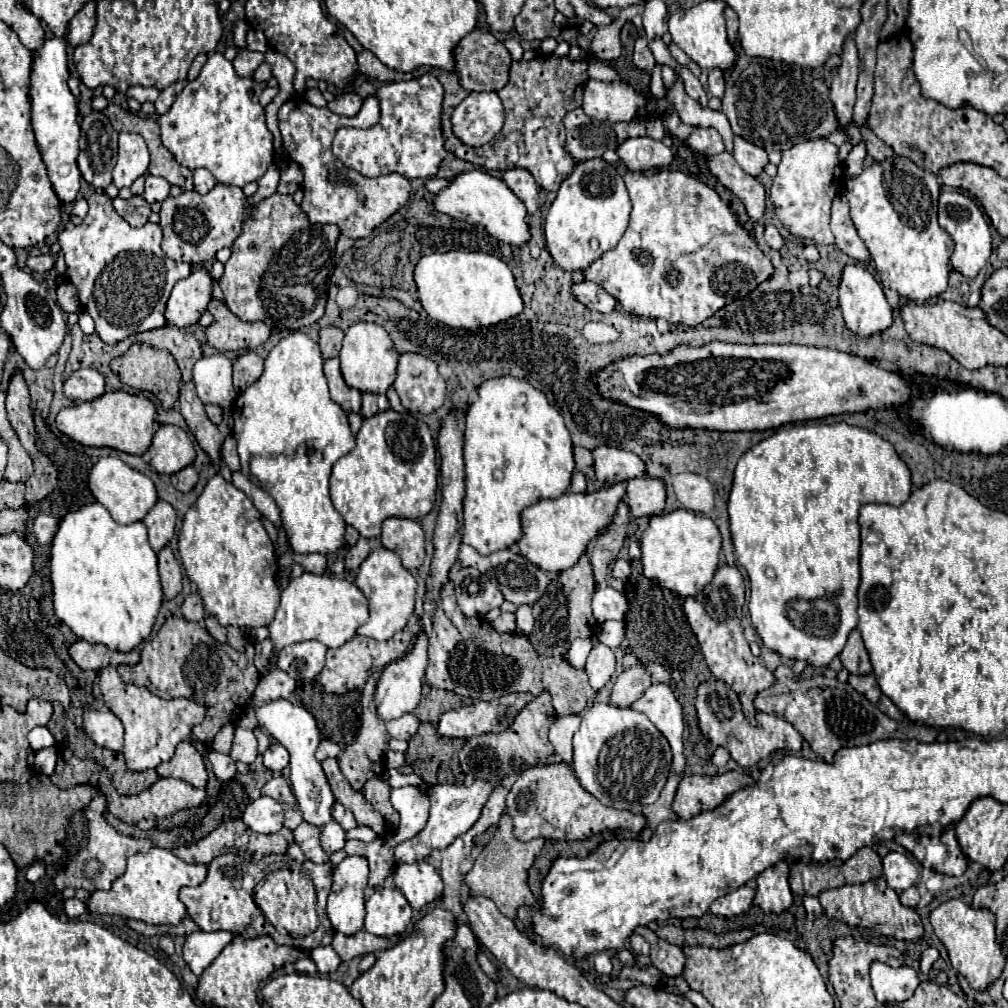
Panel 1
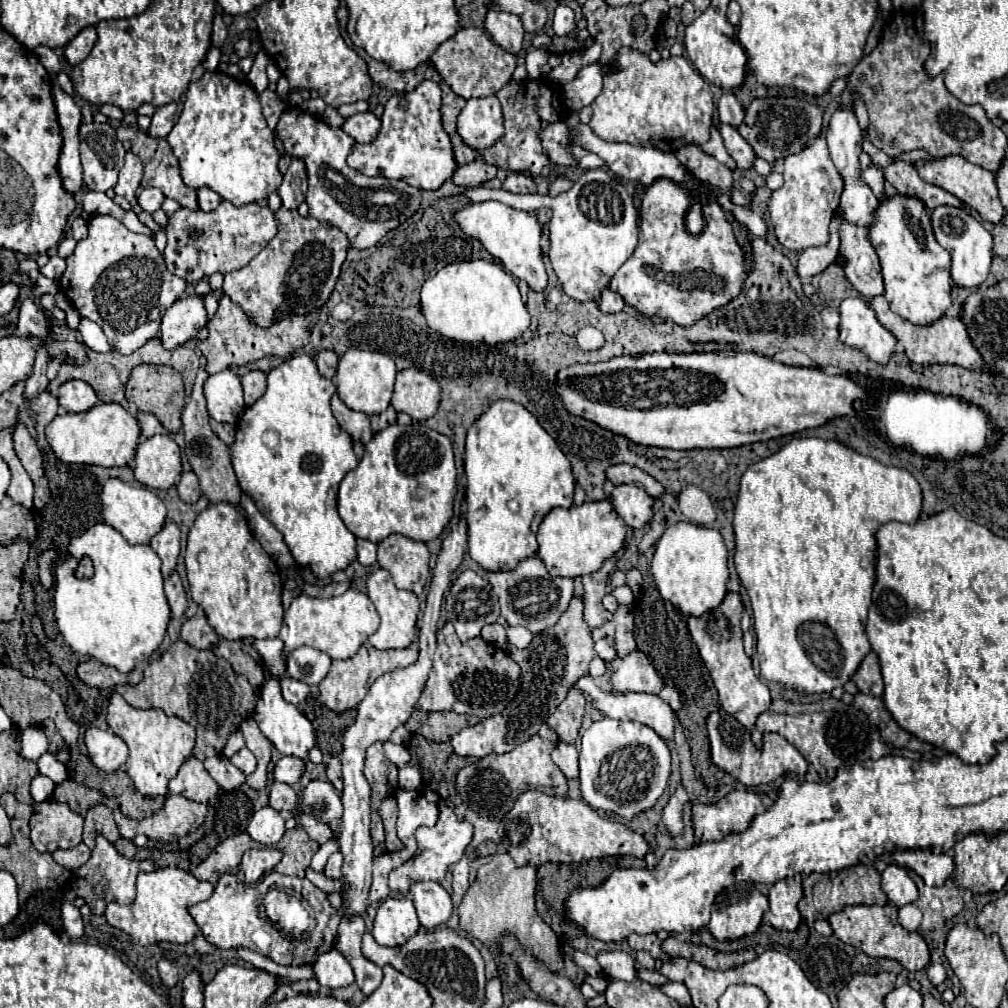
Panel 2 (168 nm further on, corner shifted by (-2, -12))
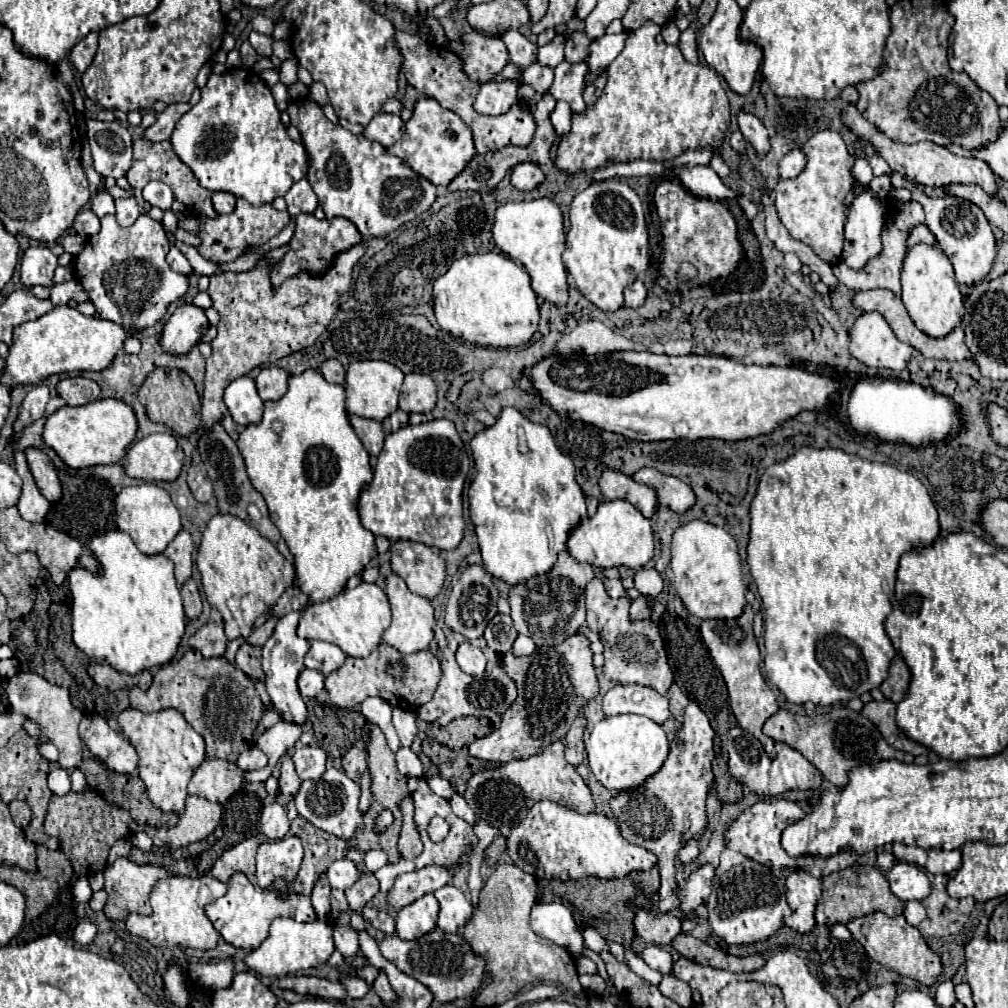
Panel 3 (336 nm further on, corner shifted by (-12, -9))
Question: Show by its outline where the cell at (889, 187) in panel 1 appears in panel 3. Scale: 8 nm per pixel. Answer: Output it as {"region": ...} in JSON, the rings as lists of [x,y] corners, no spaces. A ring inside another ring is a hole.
{"region":[[[918,243],[908,249],[902,261],[902,301],[916,327],[930,337],[944,337],[960,323],[962,293],[954,279],[954,267],[938,243]]]}

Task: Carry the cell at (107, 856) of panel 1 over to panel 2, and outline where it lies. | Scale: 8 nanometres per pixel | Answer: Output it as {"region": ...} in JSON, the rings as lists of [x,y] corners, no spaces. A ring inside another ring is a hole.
{"region":[[[98,834],[96,838],[96,848],[92,850],[92,858],[80,866],[74,874],[74,884],[78,888],[78,896],[82,896],[86,900],[86,904],[92,908],[92,914],[102,916],[106,906],[110,902],[118,902],[118,904],[130,904],[134,900],[136,894],[136,876],[140,872],[152,872],[156,866],[150,860],[128,860],[124,856],[120,856],[116,852],[116,848]]]}

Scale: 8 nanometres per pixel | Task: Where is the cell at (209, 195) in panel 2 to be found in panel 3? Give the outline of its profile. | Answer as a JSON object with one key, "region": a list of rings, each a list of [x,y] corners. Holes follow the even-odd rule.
{"region":[[[216,191],[212,193],[212,203],[216,213],[232,213],[232,207],[236,207],[236,197],[232,193]]]}

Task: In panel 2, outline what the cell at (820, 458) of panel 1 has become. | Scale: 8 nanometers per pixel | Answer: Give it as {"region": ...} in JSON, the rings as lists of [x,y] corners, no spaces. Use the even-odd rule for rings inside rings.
{"region":[[[794,438],[788,442],[780,452],[752,464],[742,480],[740,480],[740,492],[738,502],[734,508],[734,534],[736,534],[736,554],[734,564],[736,572],[750,596],[752,610],[754,610],[754,632],[756,632],[756,654],[760,662],[760,676],[768,682],[780,682],[786,688],[802,690],[806,694],[824,694],[832,692],[834,688],[844,686],[858,670],[862,658],[872,650],[870,642],[866,638],[864,626],[868,620],[868,608],[872,602],[872,588],[876,582],[876,532],[880,526],[888,522],[904,522],[914,524],[920,518],[922,512],[922,492],[916,482],[916,478],[894,466],[884,466],[876,462],[874,458],[862,456],[854,452],[852,448],[836,442],[836,440],[822,440],[822,438]]]}

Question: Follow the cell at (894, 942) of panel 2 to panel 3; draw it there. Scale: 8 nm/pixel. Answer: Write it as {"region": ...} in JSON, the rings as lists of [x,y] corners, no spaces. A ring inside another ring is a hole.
{"region":[[[876,911],[876,913],[868,913],[864,917],[848,921],[846,927],[852,933],[852,937],[864,945],[866,953],[874,961],[878,961],[880,965],[884,965],[888,969],[894,969],[904,977],[916,979],[922,985],[932,985],[938,979],[938,975],[942,971],[940,957],[928,947],[926,939],[920,935],[918,929],[910,929],[910,925],[906,923],[904,915],[888,917],[886,913]]]}

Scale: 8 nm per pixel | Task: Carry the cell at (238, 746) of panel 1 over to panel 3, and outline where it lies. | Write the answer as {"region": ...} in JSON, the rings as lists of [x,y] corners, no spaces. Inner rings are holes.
{"region":[[[252,745],[240,753],[236,765],[244,771],[252,771],[252,769],[262,769],[266,763],[268,763],[268,757],[256,745]]]}

